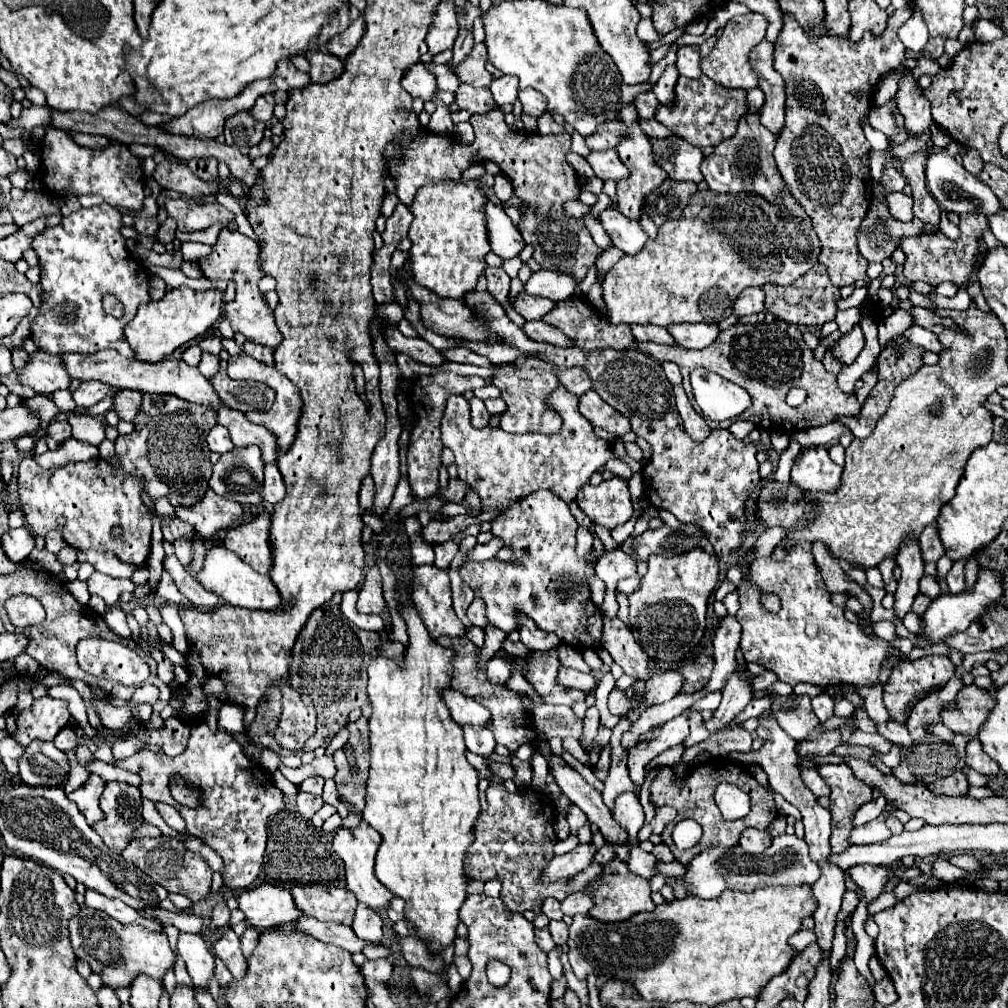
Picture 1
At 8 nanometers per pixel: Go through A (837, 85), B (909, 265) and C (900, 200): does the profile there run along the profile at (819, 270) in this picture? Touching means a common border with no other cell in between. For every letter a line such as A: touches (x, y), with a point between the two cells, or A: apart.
A: touches (828, 274)
B: apart
C: apart

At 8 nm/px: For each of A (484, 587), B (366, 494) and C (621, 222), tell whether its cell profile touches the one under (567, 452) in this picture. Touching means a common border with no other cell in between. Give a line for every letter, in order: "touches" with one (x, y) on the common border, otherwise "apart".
A: touches (534, 492)
B: apart
C: apart

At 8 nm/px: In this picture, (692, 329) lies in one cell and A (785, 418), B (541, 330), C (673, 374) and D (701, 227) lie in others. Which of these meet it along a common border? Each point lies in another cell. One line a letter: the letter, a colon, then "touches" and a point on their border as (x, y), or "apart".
A: touches (698, 348)
B: apart
C: apart
D: touches (690, 322)

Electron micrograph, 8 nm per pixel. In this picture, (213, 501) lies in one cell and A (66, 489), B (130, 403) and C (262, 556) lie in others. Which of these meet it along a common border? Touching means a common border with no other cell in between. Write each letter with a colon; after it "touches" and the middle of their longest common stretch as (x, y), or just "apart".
A: touches (195, 501)
B: apart
C: touches (232, 526)

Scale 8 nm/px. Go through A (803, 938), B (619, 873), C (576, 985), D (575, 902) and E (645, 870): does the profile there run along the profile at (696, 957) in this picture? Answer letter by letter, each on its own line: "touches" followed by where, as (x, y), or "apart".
A: touches (789, 937)
B: touches (620, 920)
C: touches (572, 970)
D: touches (580, 913)
E: apart

